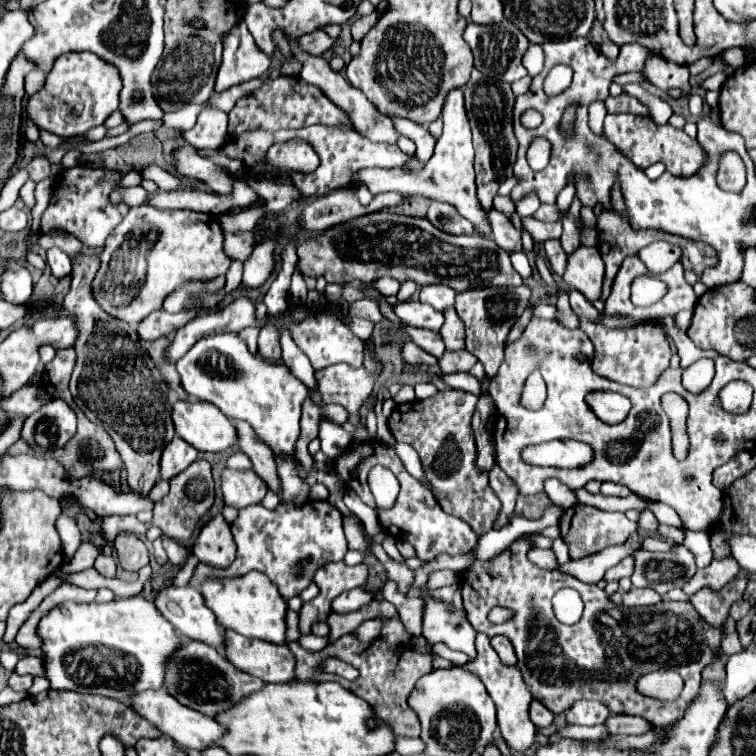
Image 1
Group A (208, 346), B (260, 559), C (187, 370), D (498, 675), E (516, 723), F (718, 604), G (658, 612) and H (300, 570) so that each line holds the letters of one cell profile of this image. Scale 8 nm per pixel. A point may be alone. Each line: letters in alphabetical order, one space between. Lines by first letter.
A C
B H
D E
F
G

